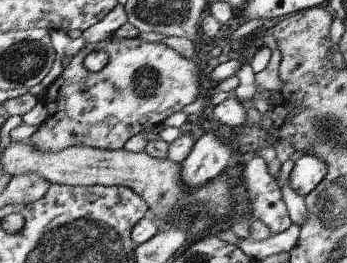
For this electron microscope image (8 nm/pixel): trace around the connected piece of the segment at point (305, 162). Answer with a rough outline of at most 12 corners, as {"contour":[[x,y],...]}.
{"contour":[[303,155],[293,162],[288,186],[306,196],[323,178],[326,163]]}

